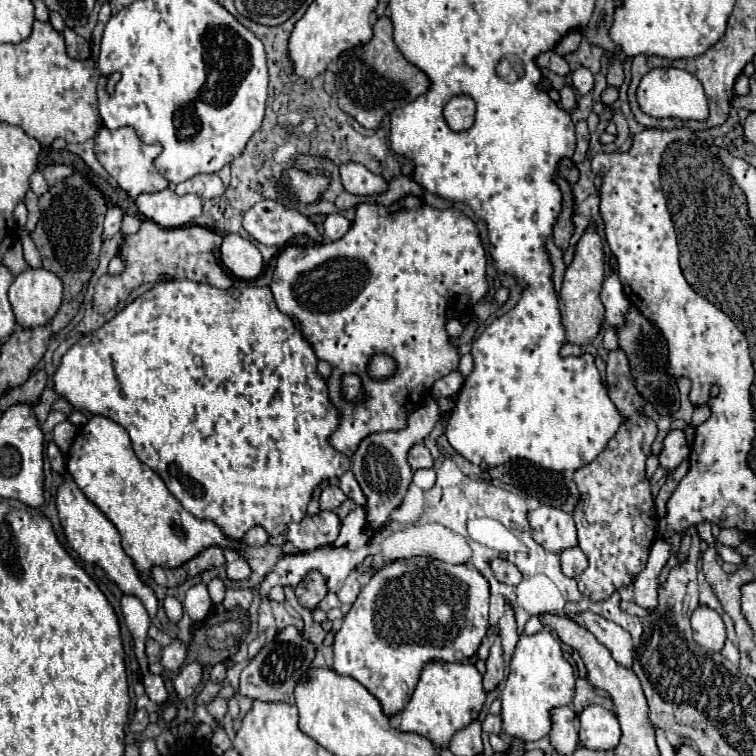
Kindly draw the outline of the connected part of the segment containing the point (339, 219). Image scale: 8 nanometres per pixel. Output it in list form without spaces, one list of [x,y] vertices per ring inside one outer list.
[[[330,214],[322,226],[324,226],[324,236],[328,240],[340,240],[348,232],[350,222],[342,214]]]

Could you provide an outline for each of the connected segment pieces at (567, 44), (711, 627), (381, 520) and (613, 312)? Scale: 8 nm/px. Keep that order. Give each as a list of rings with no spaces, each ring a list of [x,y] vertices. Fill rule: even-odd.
[[[570,32],[570,34],[566,34],[566,36],[558,42],[556,52],[558,52],[560,56],[572,54],[572,52],[576,52],[576,48],[580,46],[580,42],[582,42],[582,32]]]
[[[700,606],[692,614],[692,630],[694,640],[712,652],[720,652],[726,642],[726,628],[718,612],[708,606]]]
[[[428,398],[424,406],[412,410],[406,418],[406,426],[400,430],[388,430],[388,432],[372,432],[368,434],[356,448],[354,456],[352,456],[352,472],[362,488],[362,492],[368,498],[366,510],[368,510],[368,526],[372,526],[374,530],[380,530],[388,520],[390,520],[390,512],[396,510],[402,504],[402,498],[412,482],[412,468],[406,462],[408,450],[422,442],[432,428],[436,426],[436,422],[440,420],[440,408],[436,398]]]
[[[610,274],[604,278],[600,296],[602,296],[604,308],[606,308],[606,322],[612,324],[614,328],[618,328],[618,324],[622,324],[622,316],[626,316],[626,308],[630,306],[630,302],[624,296],[622,284],[616,274]]]

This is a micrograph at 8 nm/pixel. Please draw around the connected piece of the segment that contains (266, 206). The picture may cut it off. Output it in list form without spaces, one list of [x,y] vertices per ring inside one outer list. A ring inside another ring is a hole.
[[[260,200],[254,204],[242,220],[244,230],[266,246],[286,246],[286,242],[296,234],[306,234],[316,242],[322,242],[316,226],[300,212],[284,206],[276,200]]]

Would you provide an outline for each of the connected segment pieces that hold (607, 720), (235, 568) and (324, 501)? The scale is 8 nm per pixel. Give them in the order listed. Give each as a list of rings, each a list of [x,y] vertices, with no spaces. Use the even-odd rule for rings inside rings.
[[[588,706],[580,714],[580,742],[588,750],[614,750],[620,736],[622,732],[614,712],[602,706]]]
[[[236,556],[234,562],[228,564],[228,578],[230,580],[246,580],[250,576],[250,566],[242,556]]]
[[[326,486],[320,494],[320,510],[336,510],[346,500],[346,494],[338,486]]]

